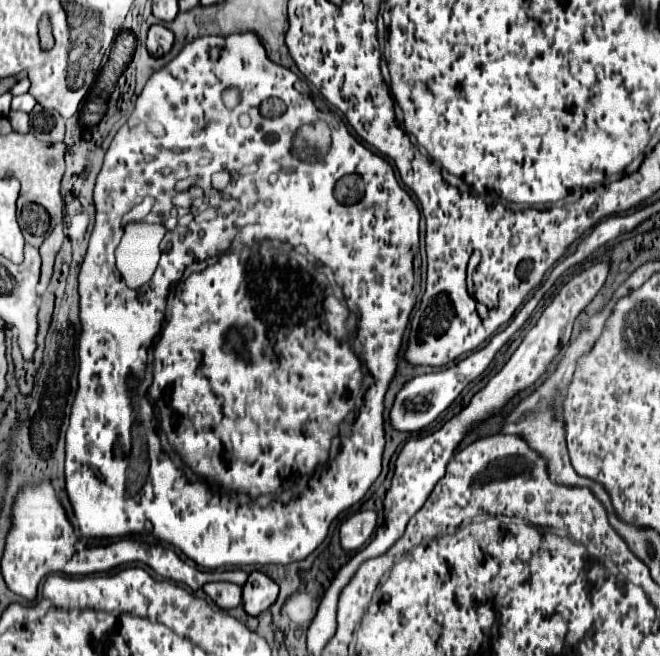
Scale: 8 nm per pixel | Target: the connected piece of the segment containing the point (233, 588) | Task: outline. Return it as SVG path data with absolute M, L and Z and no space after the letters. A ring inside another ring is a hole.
M211 582L211 584L205 584L203 590L223 610L235 608L241 602L241 586L231 582Z

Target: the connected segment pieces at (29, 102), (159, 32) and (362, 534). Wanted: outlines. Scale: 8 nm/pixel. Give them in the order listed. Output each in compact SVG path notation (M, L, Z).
M23 94L23 96L13 96L13 102L11 102L11 108L15 110L23 110L23 112L31 112L35 106L35 100L31 94Z
M155 24L149 28L146 40L147 50L151 56L161 58L173 46L173 32L167 30L163 24Z
M373 510L357 512L351 518L347 518L339 528L341 548L347 552L359 550L371 538L375 530L375 522L377 522L377 514Z

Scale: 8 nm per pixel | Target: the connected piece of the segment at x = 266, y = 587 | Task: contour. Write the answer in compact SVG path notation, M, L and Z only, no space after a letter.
M251 572L247 584L243 586L243 600L245 612L251 616L259 616L265 612L279 594L279 586L263 572Z

